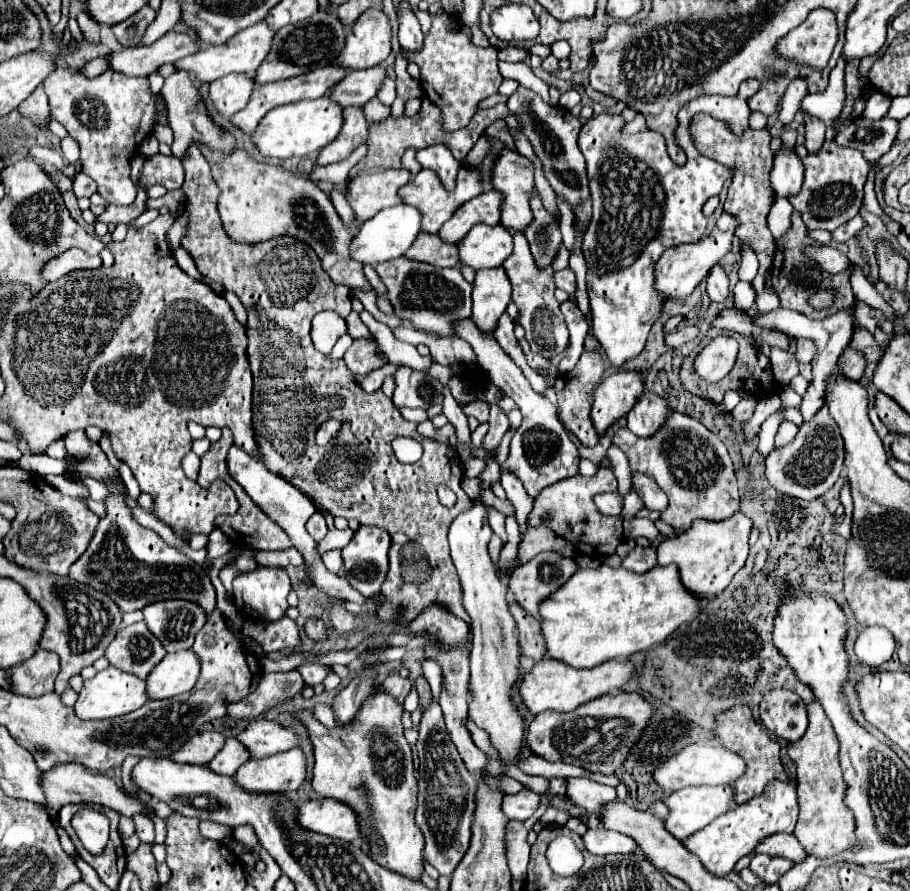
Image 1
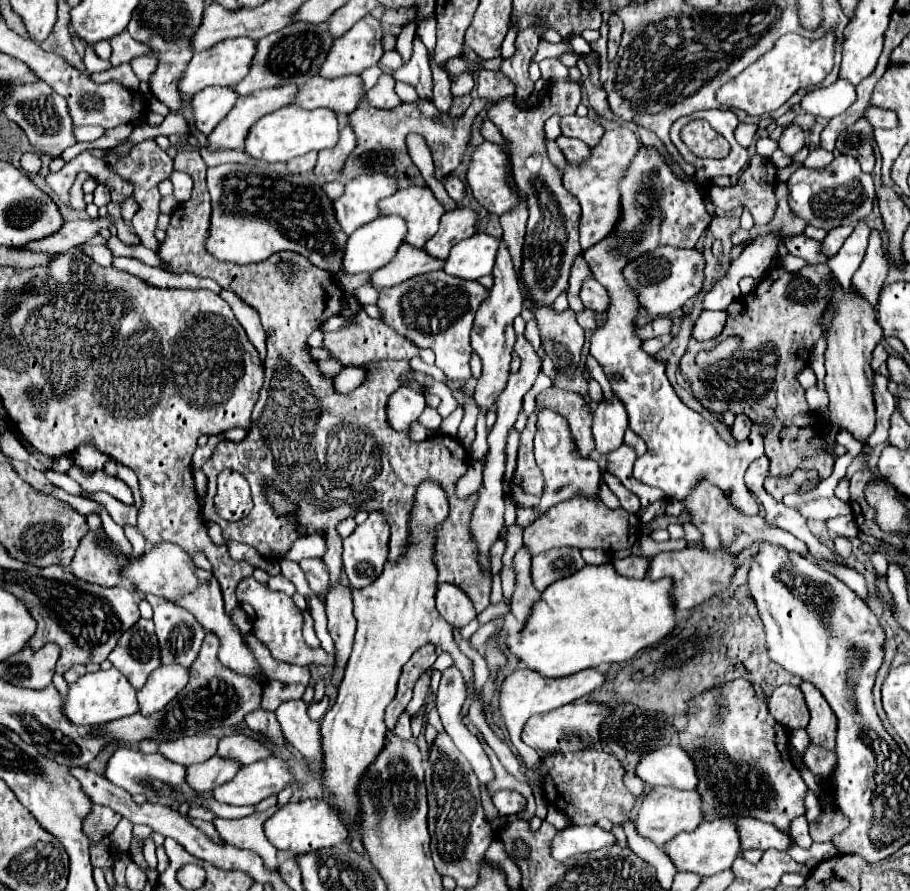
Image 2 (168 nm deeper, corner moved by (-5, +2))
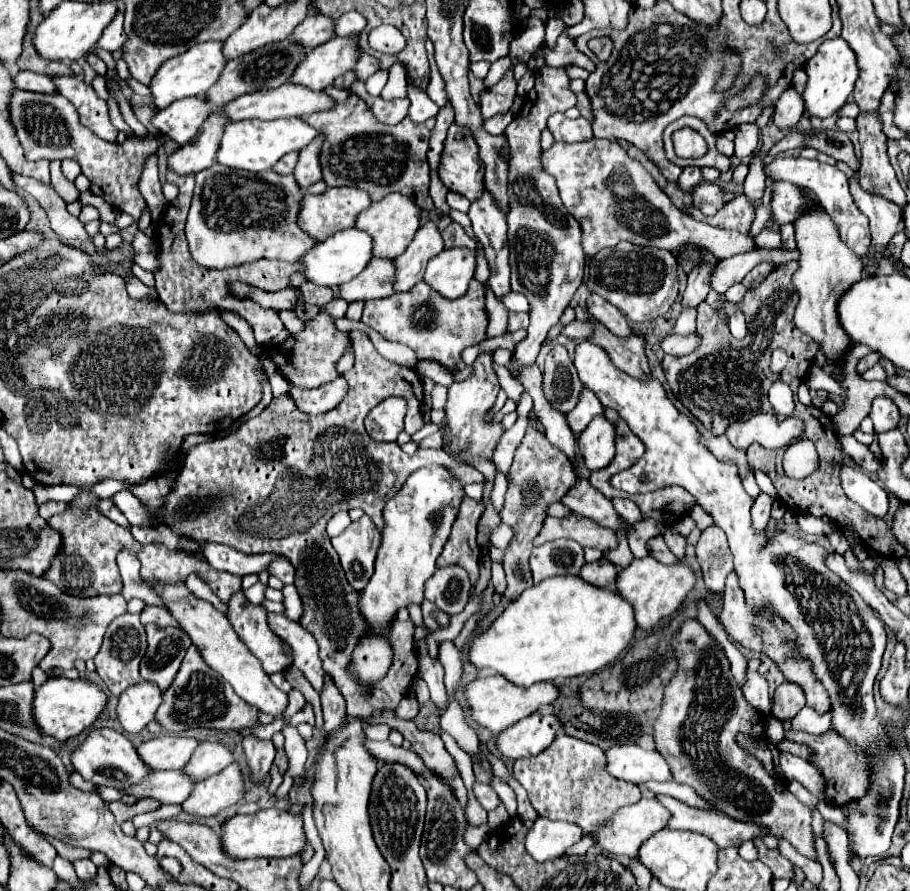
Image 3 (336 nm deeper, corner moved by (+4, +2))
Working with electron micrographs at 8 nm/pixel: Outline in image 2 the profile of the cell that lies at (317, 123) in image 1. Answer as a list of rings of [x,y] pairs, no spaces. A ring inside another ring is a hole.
[[[286,105],[260,119],[248,133],[244,149],[262,161],[278,163],[306,155],[308,151],[322,151],[334,147],[338,141],[338,115],[332,109],[302,109],[298,105]]]

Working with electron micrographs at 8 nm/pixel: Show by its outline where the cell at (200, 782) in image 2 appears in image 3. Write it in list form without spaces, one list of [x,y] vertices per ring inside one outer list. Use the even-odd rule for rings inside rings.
[[[153,771],[137,785],[121,789],[121,793],[131,795],[137,801],[149,797],[163,805],[169,805],[169,803],[181,805],[185,801],[185,797],[189,797],[193,785],[195,783],[191,783],[183,777],[183,771]]]

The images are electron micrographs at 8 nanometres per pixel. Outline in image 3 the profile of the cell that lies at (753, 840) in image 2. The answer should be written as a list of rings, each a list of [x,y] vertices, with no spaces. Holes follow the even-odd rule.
[[[655,795],[657,801],[671,813],[669,829],[685,829],[709,837],[717,847],[739,847],[743,841],[751,841],[755,835],[763,837],[765,831],[755,823],[741,823],[723,813],[703,811],[689,807],[669,795]]]

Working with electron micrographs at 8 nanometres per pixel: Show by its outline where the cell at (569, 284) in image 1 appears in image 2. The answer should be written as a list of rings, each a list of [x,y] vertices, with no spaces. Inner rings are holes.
[[[592,277],[582,281],[580,299],[582,299],[584,307],[588,307],[592,311],[606,311],[606,307],[608,307],[608,293],[606,293],[606,289]]]

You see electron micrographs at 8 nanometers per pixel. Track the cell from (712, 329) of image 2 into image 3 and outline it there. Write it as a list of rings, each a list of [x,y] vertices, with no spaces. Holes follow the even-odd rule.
[[[691,333],[687,337],[665,337],[661,341],[661,349],[667,353],[667,355],[675,355],[675,357],[683,357],[687,353],[691,353],[695,349],[695,345],[699,345],[699,335],[697,333]]]

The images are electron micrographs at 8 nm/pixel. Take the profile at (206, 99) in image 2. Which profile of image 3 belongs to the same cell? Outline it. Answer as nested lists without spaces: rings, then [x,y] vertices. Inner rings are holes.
[[[187,97],[173,101],[163,111],[157,111],[151,123],[161,135],[173,139],[179,145],[185,145],[199,131],[199,125],[205,121],[203,113],[207,113],[207,109],[211,109],[211,103],[203,101],[201,97]]]

